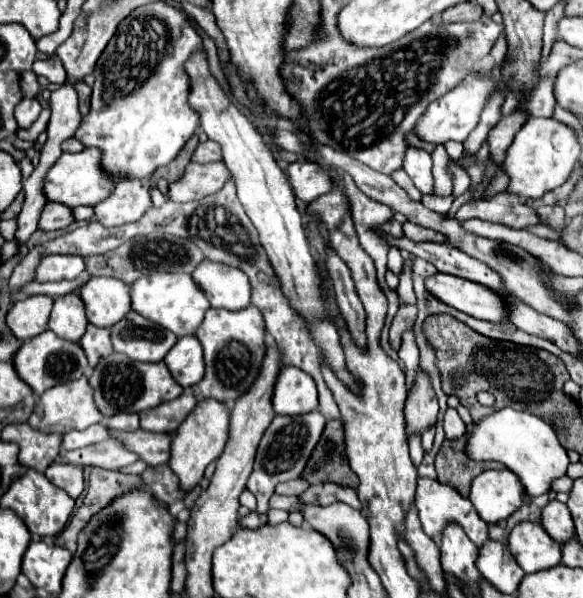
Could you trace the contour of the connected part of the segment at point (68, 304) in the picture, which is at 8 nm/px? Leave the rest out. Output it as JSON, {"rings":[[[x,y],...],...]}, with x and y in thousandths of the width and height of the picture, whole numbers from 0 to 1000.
{"rings":[[[117,490],[93,500],[93,517],[82,547],[106,567],[134,574],[148,554],[151,533],[144,527],[144,507],[130,490]]]}

